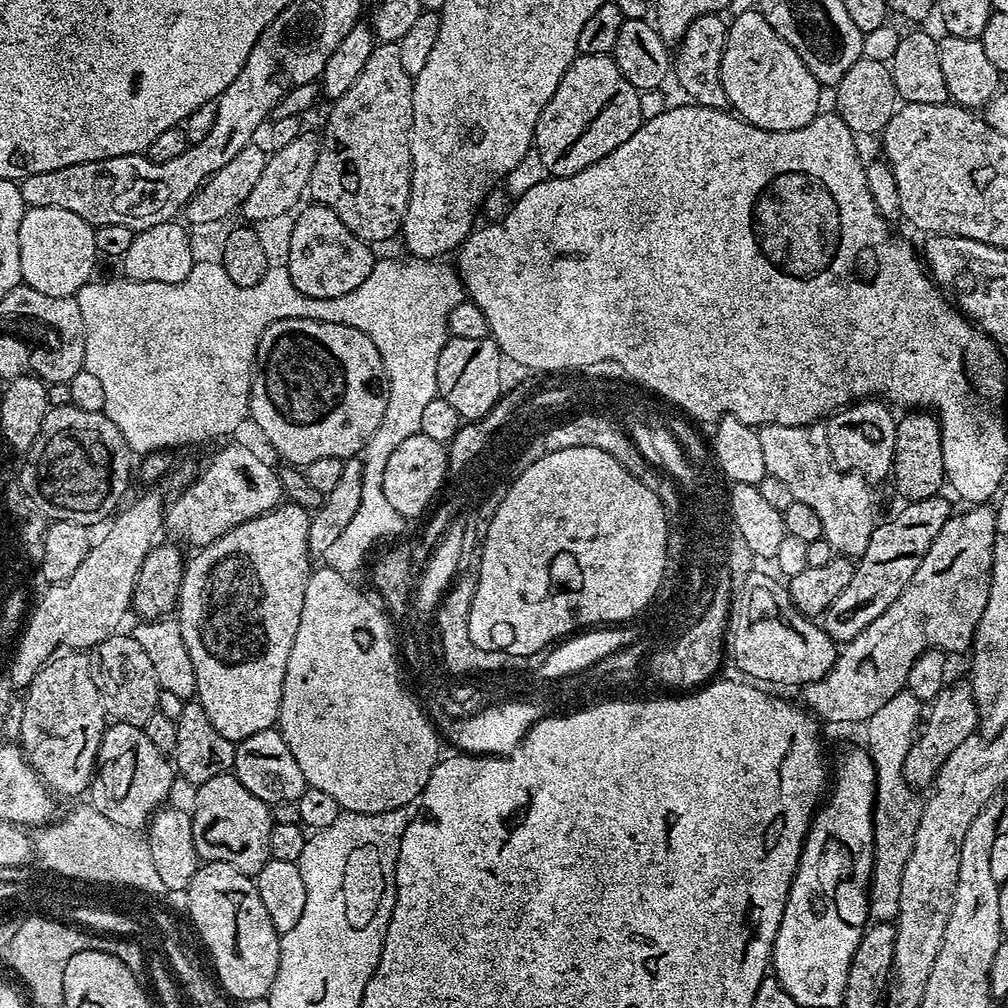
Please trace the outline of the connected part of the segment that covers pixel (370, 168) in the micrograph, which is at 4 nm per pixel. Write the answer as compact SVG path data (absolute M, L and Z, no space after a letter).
M377 43L376 49L370 54L370 59L366 61L362 74L358 74L354 86L350 86L350 90L346 90L346 94L342 94L342 98L338 98L331 105L332 109L328 112L328 121L324 124L324 136L322 135L320 140L320 153L314 162L314 170L308 183L308 192L315 203L324 204L330 210L334 210L334 214L338 214L338 218L342 218L342 222L346 222L348 229L365 242L388 240L395 232L397 235L404 227L404 216L408 213L408 195L412 185L410 134L412 133L412 115L414 114L414 102L412 101L413 79L413 76L406 74L406 66L402 66L402 58L397 45Z

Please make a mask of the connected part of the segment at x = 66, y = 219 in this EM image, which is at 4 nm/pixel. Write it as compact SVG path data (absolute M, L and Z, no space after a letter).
M42 206L29 208L22 218L22 226L18 226L18 258L22 258L21 281L27 287L51 296L75 296L82 285L93 279L92 267L98 261L98 253L94 246L95 227L87 224L78 214L70 214L70 210L58 210L58 206Z

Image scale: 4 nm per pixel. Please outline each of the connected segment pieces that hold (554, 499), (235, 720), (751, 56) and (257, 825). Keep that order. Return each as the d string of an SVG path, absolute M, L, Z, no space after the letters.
M567 448L547 452L541 459L544 464L530 466L530 471L524 475L518 487L513 489L512 496L505 498L504 509L500 514L493 514L485 527L488 529L484 532L484 545L480 548L478 562L480 577L472 595L468 625L473 638L485 636L482 644L489 650L507 650L513 654L540 652L540 644L555 645L577 630L631 621L631 616L640 616L649 607L658 590L660 537L664 535L664 519L659 519L658 514L665 512L666 505L656 492L647 488L637 476L631 476L614 457L598 448Z
M284 502L279 508L270 510L258 518L250 518L242 522L242 526L234 526L222 538L210 542L205 548L195 553L196 557L189 559L184 565L184 577L180 583L180 599L178 601L178 623L182 630L182 638L186 642L186 650L190 650L190 662L194 662L196 675L195 699L206 710L214 730L222 734L222 738L239 742L250 738L250 734L258 734L262 730L273 727L279 721L282 706L282 686L286 678L286 662L290 662L290 649L294 647L294 634L298 634L298 622L302 618L302 602L306 598L306 582L310 575L310 557L308 554L308 522L310 512L302 506Z
M759 10L738 12L727 25L720 82L726 92L728 108L747 124L767 132L798 130L821 111L822 86L806 70L802 58L792 49Z
M232 772L218 774L195 789L196 805L191 805L194 846L201 861L226 862L242 874L255 878L269 860L270 830L274 823L272 809L254 798Z

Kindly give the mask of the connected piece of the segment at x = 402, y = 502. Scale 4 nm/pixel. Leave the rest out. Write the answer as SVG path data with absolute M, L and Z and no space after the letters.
M419 431L406 438L406 442L400 443L394 454L390 454L382 486L386 490L386 498L390 504L404 517L412 518L429 511L428 503L433 499L432 504L437 499L438 493L445 487L447 475L448 454L445 445L439 444L434 438L427 437L424 432Z

